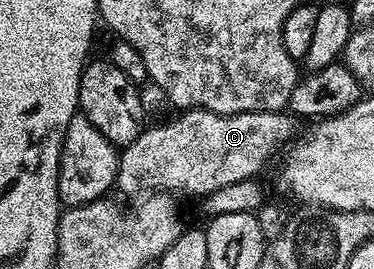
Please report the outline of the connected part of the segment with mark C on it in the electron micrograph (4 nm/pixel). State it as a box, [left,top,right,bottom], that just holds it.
[116,109,293,199]

